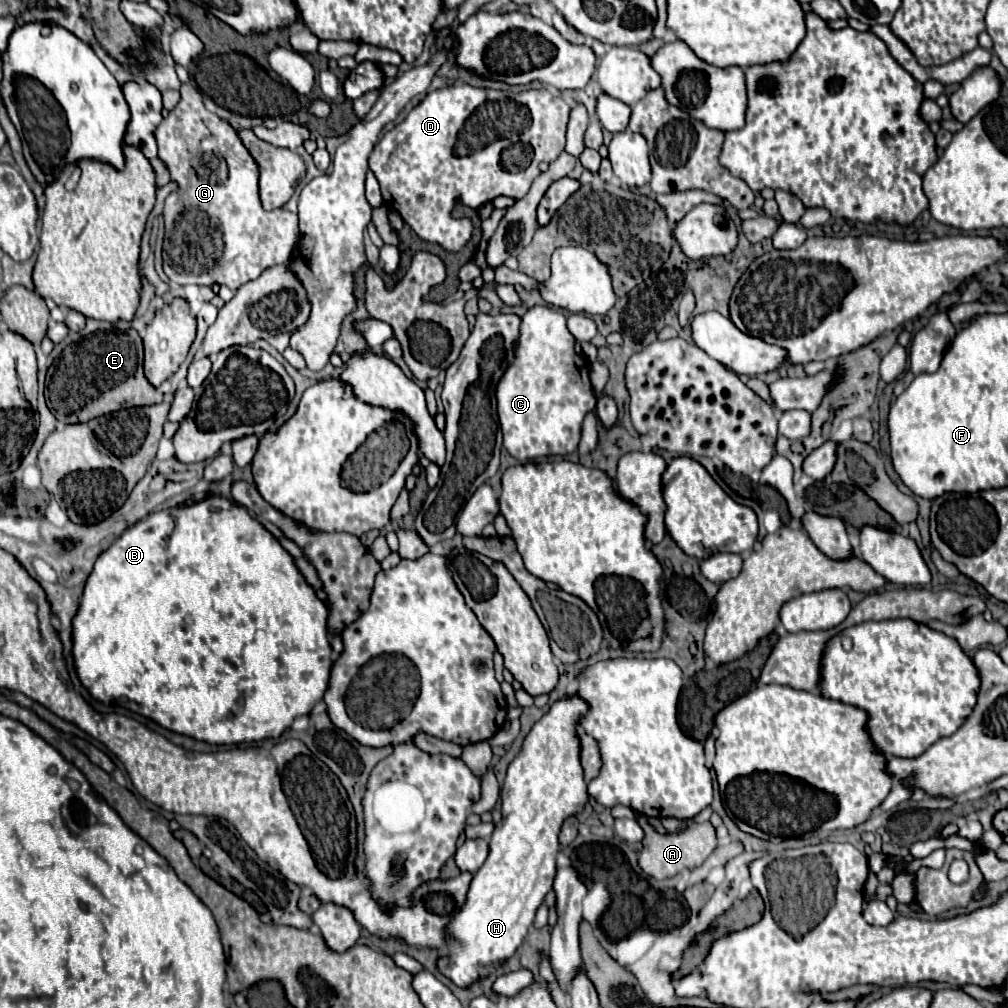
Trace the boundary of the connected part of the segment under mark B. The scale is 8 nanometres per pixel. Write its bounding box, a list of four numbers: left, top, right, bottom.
[74,494,332,744]

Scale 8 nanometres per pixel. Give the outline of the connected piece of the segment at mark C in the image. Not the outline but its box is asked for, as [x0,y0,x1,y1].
[496,306,596,462]

